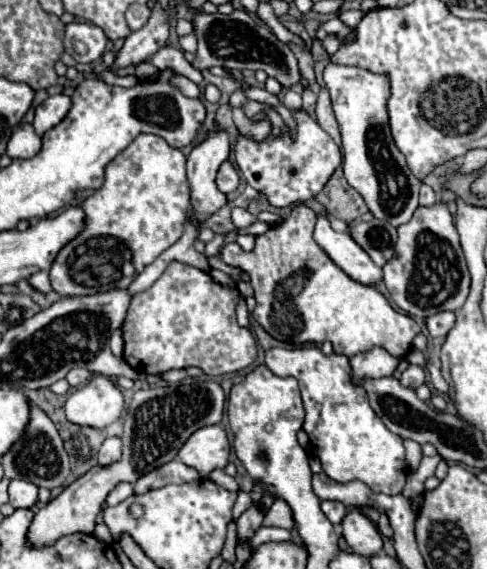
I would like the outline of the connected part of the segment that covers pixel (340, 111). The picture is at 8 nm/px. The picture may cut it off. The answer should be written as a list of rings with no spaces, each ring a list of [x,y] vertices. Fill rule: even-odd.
[[[330,62],[324,68],[324,82],[340,124],[344,150],[342,166],[348,184],[364,198],[374,218],[386,220],[392,226],[406,224],[418,208],[418,190],[422,182],[408,170],[404,156],[390,136],[386,110],[386,100],[390,96],[388,78],[370,70]]]

